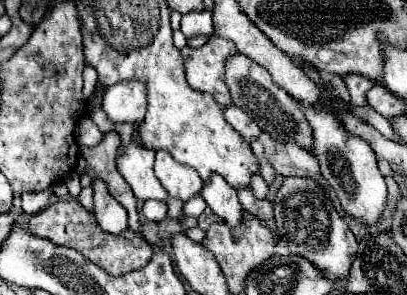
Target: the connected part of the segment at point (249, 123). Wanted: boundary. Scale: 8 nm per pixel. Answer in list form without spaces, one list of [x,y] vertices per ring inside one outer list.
[[[230,105],[230,107],[224,107],[224,119],[246,139],[254,139],[260,135],[260,127],[242,111],[238,109],[236,105]]]

